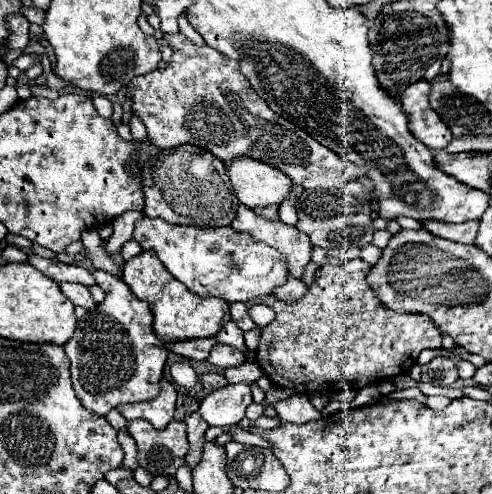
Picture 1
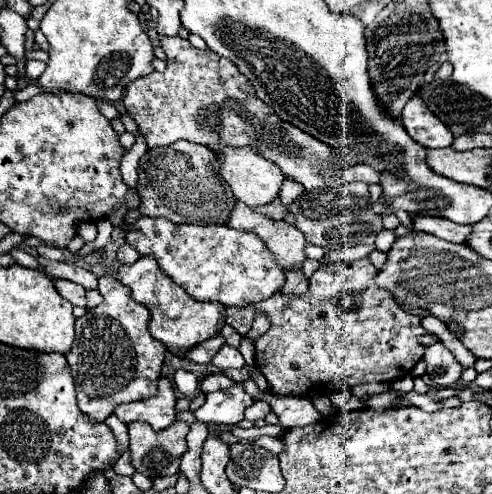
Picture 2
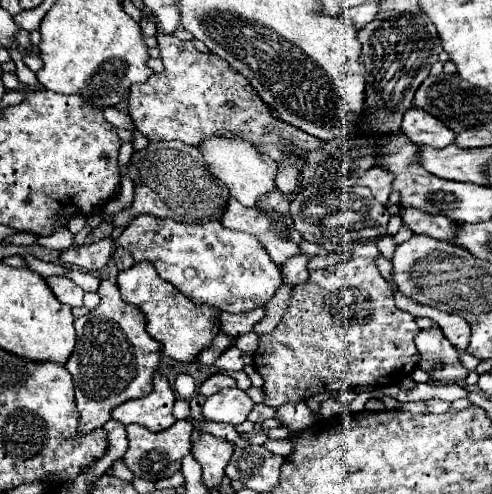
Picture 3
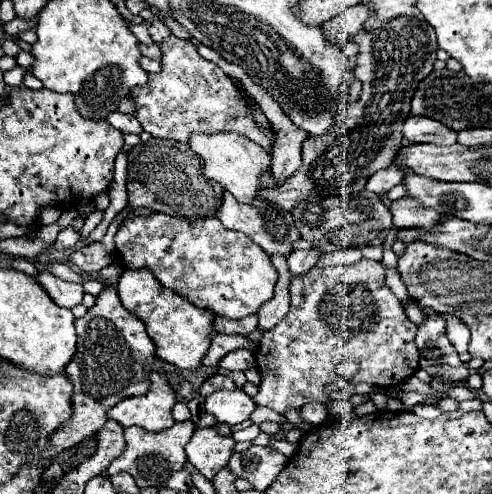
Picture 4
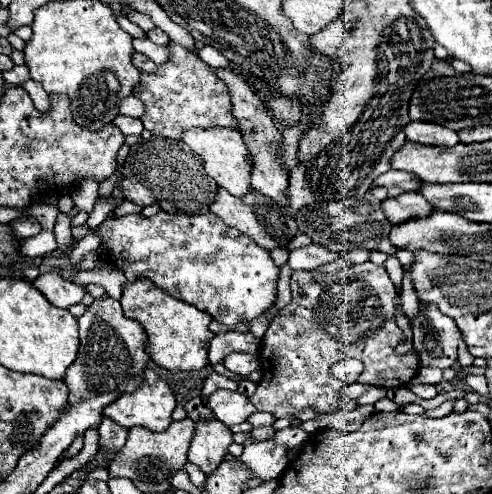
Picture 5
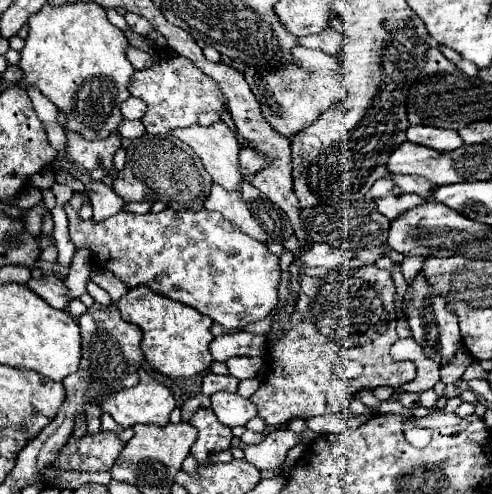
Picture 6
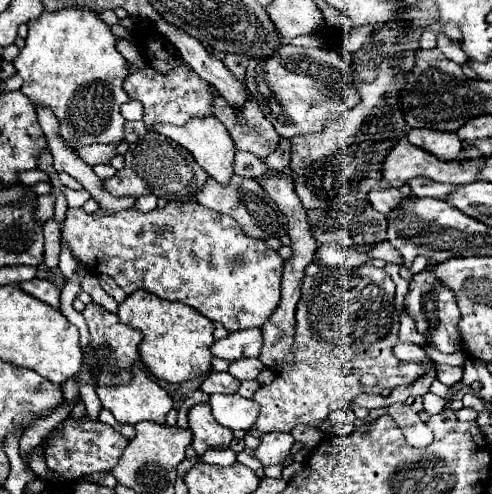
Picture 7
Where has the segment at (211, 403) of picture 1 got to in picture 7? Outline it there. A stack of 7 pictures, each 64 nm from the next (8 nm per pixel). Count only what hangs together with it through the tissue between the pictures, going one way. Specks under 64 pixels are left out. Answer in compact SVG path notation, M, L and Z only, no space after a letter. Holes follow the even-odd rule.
M212 394L210 408L216 422L230 430L250 430L260 412L260 406L254 400L246 400L240 394Z

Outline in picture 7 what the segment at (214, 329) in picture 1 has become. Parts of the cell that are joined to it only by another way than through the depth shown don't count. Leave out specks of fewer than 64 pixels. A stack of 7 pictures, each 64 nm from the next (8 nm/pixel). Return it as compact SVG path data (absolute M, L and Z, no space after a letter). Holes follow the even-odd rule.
M134 292L118 306L118 320L142 332L142 342L138 346L140 360L156 378L178 384L212 370L210 346L214 342L214 324L194 308L180 302L164 302L148 292Z

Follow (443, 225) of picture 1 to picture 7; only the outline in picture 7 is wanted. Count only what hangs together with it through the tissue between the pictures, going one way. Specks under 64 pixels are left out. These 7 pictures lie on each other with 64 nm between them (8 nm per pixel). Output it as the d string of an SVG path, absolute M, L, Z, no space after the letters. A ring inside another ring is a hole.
M380 180L368 194L366 194L368 202L372 204L374 210L388 214L392 208L396 208L396 204L404 204L404 200L408 200L406 196L400 194L398 188L394 188L390 182Z

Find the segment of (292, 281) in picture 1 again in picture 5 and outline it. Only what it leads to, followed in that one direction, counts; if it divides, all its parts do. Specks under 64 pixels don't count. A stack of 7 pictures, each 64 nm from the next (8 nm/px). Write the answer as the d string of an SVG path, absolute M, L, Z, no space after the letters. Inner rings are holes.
M310 244L310 246L304 246L300 250L292 250L288 264L292 270L316 270L322 264L336 262L340 256L342 254L332 252L320 244Z

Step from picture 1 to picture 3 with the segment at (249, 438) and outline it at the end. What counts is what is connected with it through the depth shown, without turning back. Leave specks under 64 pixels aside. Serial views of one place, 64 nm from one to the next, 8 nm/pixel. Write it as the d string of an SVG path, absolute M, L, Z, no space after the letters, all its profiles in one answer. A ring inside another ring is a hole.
M268 440L264 444L264 448L268 448L272 454L282 454L288 456L292 452L292 442L290 440Z

